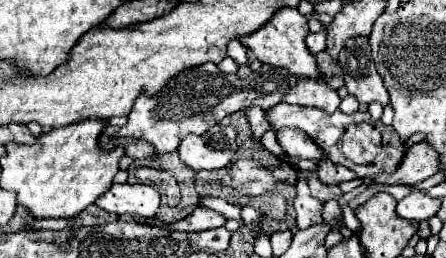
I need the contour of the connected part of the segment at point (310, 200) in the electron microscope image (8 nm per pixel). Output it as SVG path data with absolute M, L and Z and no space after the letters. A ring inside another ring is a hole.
M299 179L297 181L297 197L295 197L295 210L297 227L300 230L313 225L313 223L323 223L321 211L323 211L323 203L315 197L311 197L307 181Z

